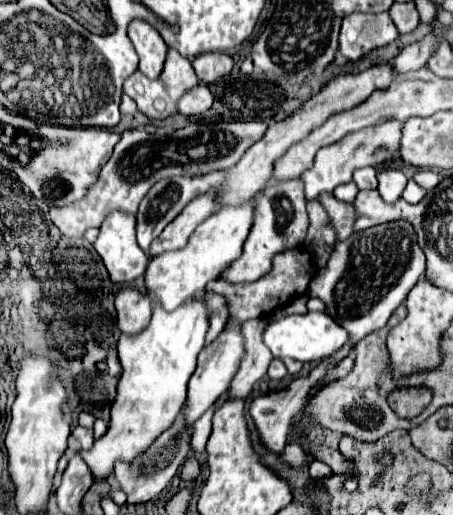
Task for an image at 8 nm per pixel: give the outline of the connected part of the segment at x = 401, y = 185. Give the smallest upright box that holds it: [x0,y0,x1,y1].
[378,170,408,202]

